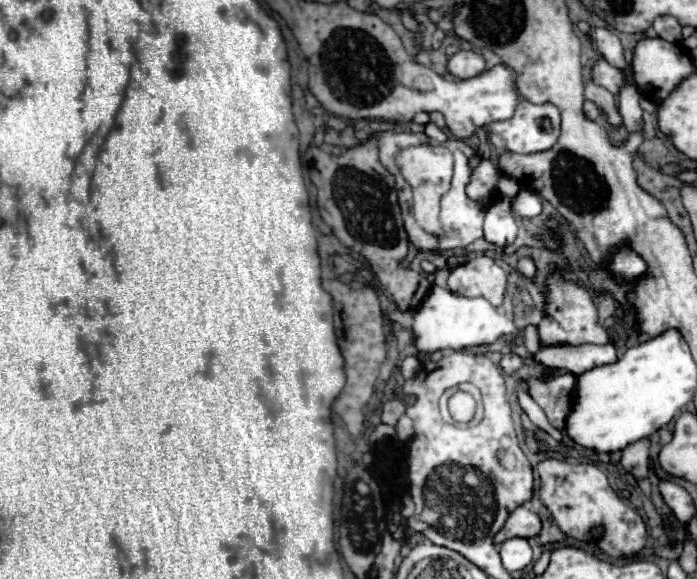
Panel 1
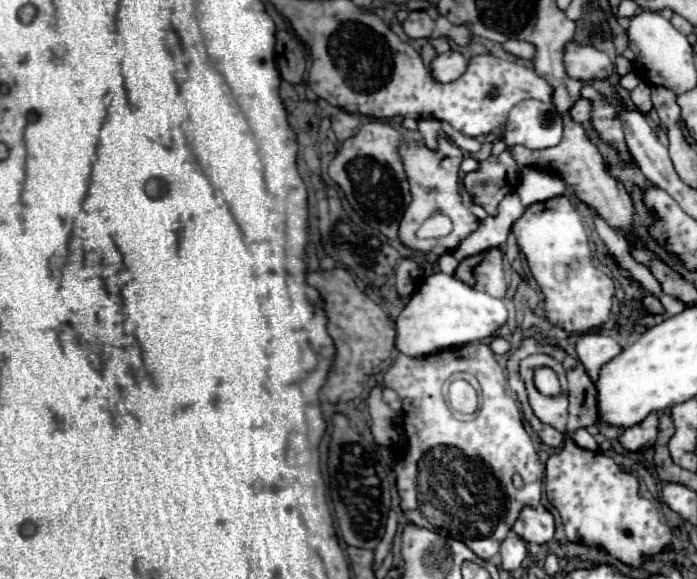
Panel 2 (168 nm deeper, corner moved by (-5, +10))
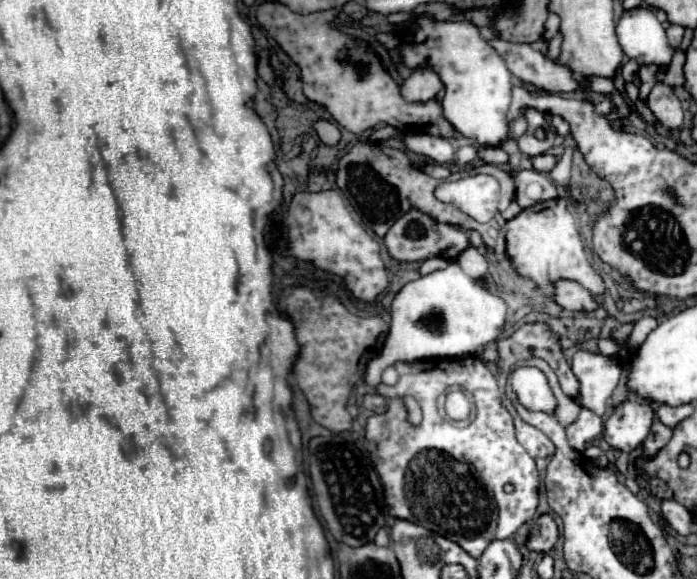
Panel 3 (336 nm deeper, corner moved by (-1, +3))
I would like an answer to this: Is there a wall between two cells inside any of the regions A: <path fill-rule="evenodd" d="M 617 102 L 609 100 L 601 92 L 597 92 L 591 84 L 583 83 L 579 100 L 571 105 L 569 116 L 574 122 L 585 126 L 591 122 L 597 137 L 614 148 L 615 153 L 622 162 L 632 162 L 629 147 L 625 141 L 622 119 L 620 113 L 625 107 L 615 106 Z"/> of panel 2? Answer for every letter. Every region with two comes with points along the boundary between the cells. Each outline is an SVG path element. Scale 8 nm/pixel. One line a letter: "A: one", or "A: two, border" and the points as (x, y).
A: two, border (579, 97), (584, 97), (590, 103), (590, 119)

